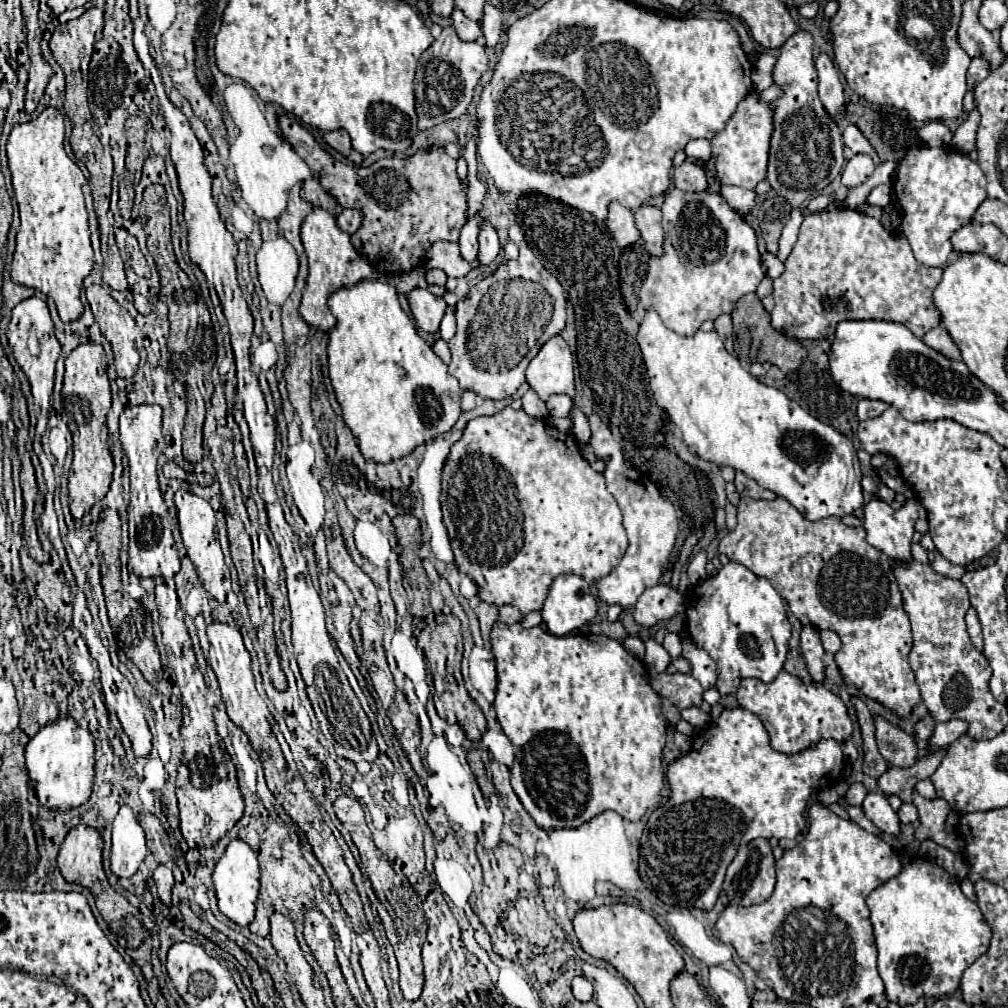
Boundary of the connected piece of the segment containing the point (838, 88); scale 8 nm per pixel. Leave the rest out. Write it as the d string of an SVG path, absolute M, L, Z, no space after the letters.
M819 53L815 61L817 73L819 73L819 97L821 103L825 105L827 113L831 117L839 117L843 107L845 107L845 97L843 97L843 85L839 79L839 71L835 69L831 57L827 53Z

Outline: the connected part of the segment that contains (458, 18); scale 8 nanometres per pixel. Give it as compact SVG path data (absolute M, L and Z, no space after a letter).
M455 9L451 13L451 19L453 19L453 27L455 27L455 31L457 31L461 41L477 41L483 35L481 23L467 19L461 9Z

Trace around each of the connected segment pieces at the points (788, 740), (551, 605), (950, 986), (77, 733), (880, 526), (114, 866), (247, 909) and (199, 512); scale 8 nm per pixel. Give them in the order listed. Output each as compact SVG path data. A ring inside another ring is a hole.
M781 671L771 683L761 683L757 679L741 681L737 689L737 703L761 719L769 733L771 747L777 753L797 755L817 745L821 739L835 739L839 745L843 745L853 733L851 717L839 695L829 691L825 683L813 681L805 685L799 677L787 671Z
M559 575L547 593L541 615L549 633L569 635L597 613L597 599L579 575Z
M913 859L905 869L877 887L867 897L871 921L875 929L875 945L879 951L879 975L885 983L885 995L899 1005L915 1003L919 997L949 995L959 987L963 971L973 965L989 949L991 927L987 925L979 905L961 893L959 881L951 877L943 867L933 861ZM937 975L943 975L941 983L933 983Z
M59 715L53 723L47 723L45 727L41 727L39 733L25 747L25 761L27 761L29 779L33 781L33 789L45 807L51 807L63 813L89 801L93 779L95 779L95 737L91 735L89 729L79 727L71 715L65 715L65 717Z
M908 499L895 511L883 501L871 501L865 505L865 531L867 543L883 551L891 561L909 565L911 537L915 533L915 521L921 517L923 505L917 499Z
M123 805L113 821L111 871L117 877L131 877L147 855L145 833L131 807Z
M233 839L227 845L223 857L215 865L213 885L215 885L215 891L217 891L219 911L223 915L227 915L237 925L247 925L247 923L253 921L255 901L257 901L257 893L259 893L259 863L257 863L253 849L245 841Z
M185 489L175 491L175 507L177 507L183 545L187 549L189 559L197 567L197 575L199 575L203 587L213 595L213 599L225 601L225 595L231 589L231 575L229 575L229 567L225 565L225 557L223 557L221 545L219 545L215 511L211 509L209 501L205 501L203 497L199 497L199 495L191 493L191 491L185 491Z

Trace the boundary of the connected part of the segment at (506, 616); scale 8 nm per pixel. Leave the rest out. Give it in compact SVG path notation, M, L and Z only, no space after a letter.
M503 605L499 609L499 621L507 623L507 625L513 625L513 623L521 623L523 621L523 613L517 609L517 607L511 607L511 605Z

